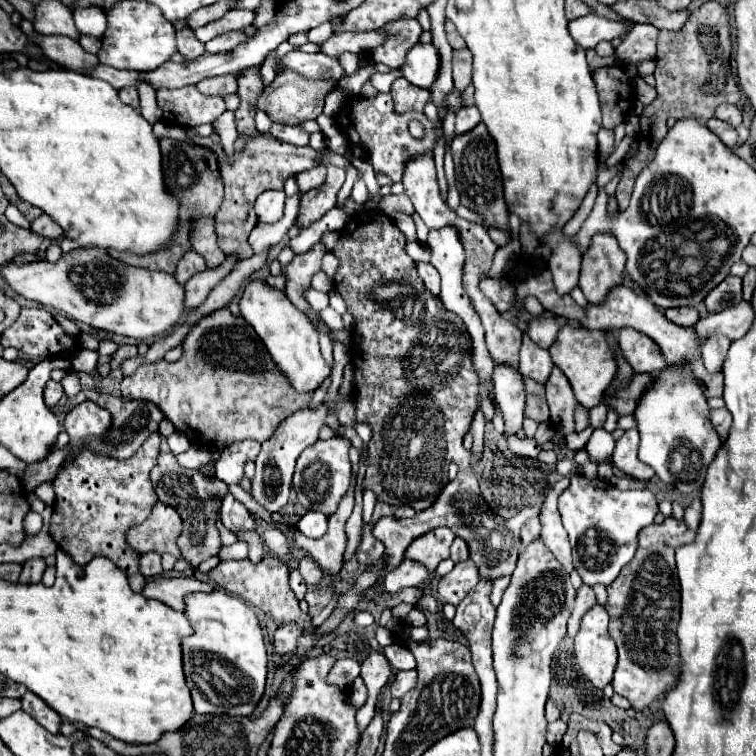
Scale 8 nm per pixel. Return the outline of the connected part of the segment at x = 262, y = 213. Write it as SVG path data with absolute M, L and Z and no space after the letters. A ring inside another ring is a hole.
M265 191L255 201L255 213L261 223L277 223L283 217L283 203L285 193L283 191Z

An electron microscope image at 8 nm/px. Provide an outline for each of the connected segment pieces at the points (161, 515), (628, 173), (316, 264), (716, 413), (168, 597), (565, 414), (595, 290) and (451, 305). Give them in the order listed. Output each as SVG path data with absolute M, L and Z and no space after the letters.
M155 503L151 515L141 525L129 529L127 541L139 553L147 553L147 551L171 553L179 559L181 557L177 547L179 535L181 535L179 513L171 505Z
M705 1L697 11L691 13L691 19L687 19L685 27L679 31L661 31L657 41L657 97L653 103L645 105L643 113L639 115L641 129L635 139L637 151L633 157L625 159L625 169L621 173L621 181L617 185L615 197L619 203L619 211L627 209L629 197L633 191L633 183L641 169L653 159L657 145L667 133L667 119L697 119L705 125L715 113L715 109L721 103L737 103L739 101L739 89L731 75L729 67L729 55L731 55L731 41L729 41L729 23L727 13L717 1Z
M317 243L307 253L297 255L289 265L283 267L283 275L287 279L285 295L301 311L311 311L311 305L305 299L305 291L311 287L311 277L321 269L321 257L325 251L327 249L323 243Z
M725 407L723 409L713 409L709 419L711 419L717 435L721 437L721 441L725 441L727 435L729 435L729 429L731 429L731 413Z
M185 575L155 577L155 579L147 581L141 595L149 597L149 599L157 599L175 611L183 611L183 595L191 593L191 591L213 591L213 585L203 583L195 577L185 577Z
M553 367L545 387L547 387L551 423L555 431L559 431L559 435L575 433L575 407L579 405L579 401L571 391L569 379L563 375L563 371L559 371L559 367Z
M599 233L591 237L591 247L583 253L579 275L579 287L589 303L601 303L607 291L623 281L625 261L615 235Z
M443 227L443 229L435 229L435 231L429 231L429 237L427 237L427 247L431 249L431 265L439 271L441 275L441 301L443 305L457 313L465 325L467 325L467 331L471 335L471 341L473 341L473 365L475 365L475 371L479 373L481 377L481 409L485 413L487 419L493 419L495 415L495 405L493 405L493 397L489 395L489 389L487 389L487 379L491 377L493 373L493 359L489 357L489 351L485 347L485 335L483 335L483 325L479 321L479 315L475 313L467 293L463 291L461 287L461 275L463 275L463 261L465 261L465 253L463 253L463 245L459 243L459 233L455 231L455 227Z

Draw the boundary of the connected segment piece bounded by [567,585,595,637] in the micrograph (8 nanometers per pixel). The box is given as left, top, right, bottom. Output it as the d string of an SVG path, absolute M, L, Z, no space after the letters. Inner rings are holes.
M581 585L579 591L577 591L577 599L575 599L575 611L573 611L571 619L569 619L569 633L567 633L569 637L575 637L577 635L579 621L581 621L583 613L589 607L593 607L593 605L595 605L595 593L593 593L593 589L587 587L587 585Z

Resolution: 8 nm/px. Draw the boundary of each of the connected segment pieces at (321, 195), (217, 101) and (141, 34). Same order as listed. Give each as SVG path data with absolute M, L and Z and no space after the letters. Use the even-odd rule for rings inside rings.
M327 167L327 179L325 179L325 183L301 195L299 215L295 219L295 227L299 231L307 229L311 223L319 221L329 209L335 207L337 191L341 189L345 178L346 172L344 169Z
M197 85L157 89L157 105L163 111L163 119L177 117L177 125L181 127L195 127L199 123L215 121L225 111L221 97L203 95Z
M135 1L131 5L121 5L121 9L111 9L111 13L107 13L107 33L103 35L101 43L103 47L97 57L103 65L139 73L155 71L163 63L171 61L171 57L177 53L173 25L155 5L147 1Z

